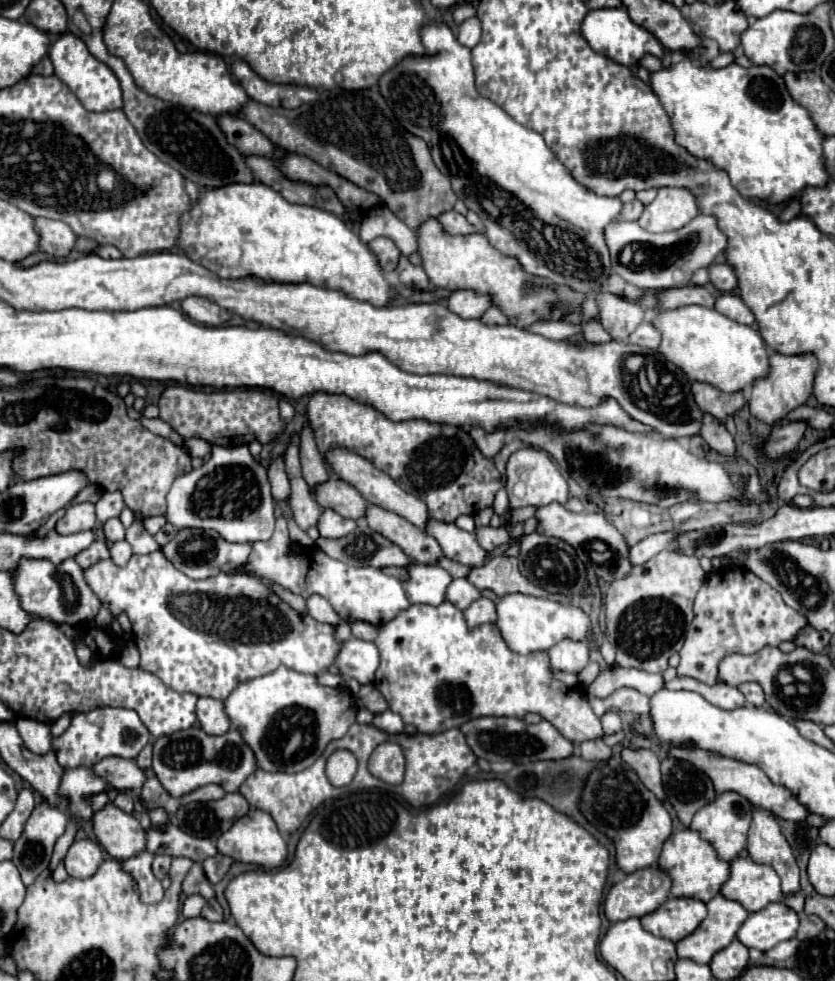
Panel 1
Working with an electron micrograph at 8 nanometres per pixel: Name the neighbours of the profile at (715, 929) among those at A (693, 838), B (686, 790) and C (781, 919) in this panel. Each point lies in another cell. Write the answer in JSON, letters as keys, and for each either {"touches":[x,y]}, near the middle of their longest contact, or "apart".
{"A":{"touches":[711,898]},"B":"apart","C":{"touches":[741,925]}}

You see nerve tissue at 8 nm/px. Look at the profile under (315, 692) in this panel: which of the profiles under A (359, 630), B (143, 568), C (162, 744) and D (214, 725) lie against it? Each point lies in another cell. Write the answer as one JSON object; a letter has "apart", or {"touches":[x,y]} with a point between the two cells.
{"A":"apart","B":{"touches":[270,672]},"C":{"touches":[246,743]},"D":{"touches":[226,714]}}

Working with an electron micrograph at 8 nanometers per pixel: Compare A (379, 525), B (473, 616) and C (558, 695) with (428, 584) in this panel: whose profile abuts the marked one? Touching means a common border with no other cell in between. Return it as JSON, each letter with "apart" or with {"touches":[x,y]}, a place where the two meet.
{"A":{"touches":[425,564]},"B":"apart","C":{"touches":[429,604]}}

